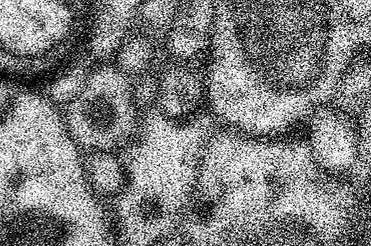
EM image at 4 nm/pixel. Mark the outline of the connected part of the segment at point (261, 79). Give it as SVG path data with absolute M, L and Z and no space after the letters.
M217 44L217 52L207 52L209 73L204 73L207 110L222 124L222 129L232 130L251 140L280 141L289 138L302 124L308 125L313 117L334 103L329 96L301 96L279 92L267 74L251 60L245 44Z

